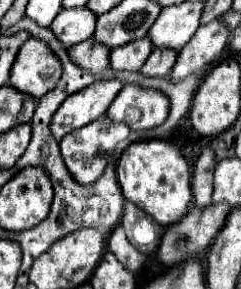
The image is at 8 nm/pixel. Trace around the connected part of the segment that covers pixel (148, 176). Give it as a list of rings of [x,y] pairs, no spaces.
[[[145,140],[129,144],[119,158],[117,178],[125,200],[145,210],[161,226],[171,226],[179,222],[187,214],[187,208],[191,206],[193,192],[191,192],[189,164],[185,156],[179,152],[179,148],[171,142]]]

